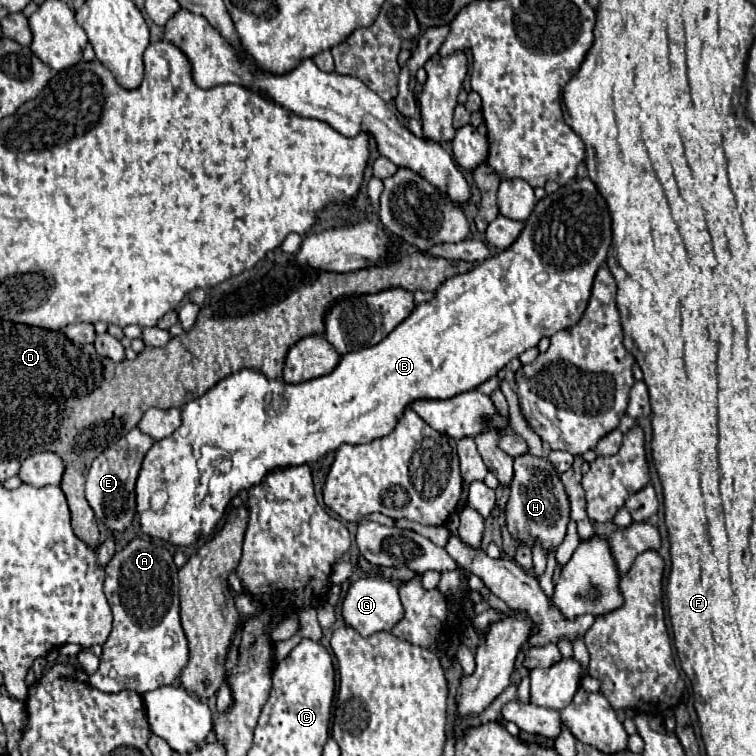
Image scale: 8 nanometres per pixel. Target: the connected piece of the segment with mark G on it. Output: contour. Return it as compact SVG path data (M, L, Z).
M375 576L361 578L351 584L343 598L343 618L361 636L371 636L377 632L391 632L391 628L405 616L405 608L399 598L399 590L389 582Z

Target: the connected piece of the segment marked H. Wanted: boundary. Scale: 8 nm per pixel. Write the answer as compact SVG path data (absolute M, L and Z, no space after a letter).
M523 454L515 458L515 476L511 484L511 498L507 504L507 528L513 538L533 544L535 538L541 540L545 550L555 550L565 536L565 528L569 522L569 500L565 488L551 466L549 460L535 458L531 454Z

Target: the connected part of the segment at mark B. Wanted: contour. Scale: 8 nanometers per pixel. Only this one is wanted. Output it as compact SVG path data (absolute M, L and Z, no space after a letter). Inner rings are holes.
M589 178L575 180L537 202L533 214L525 222L525 230L511 248L483 260L465 274L445 280L431 302L419 304L411 316L379 344L345 354L331 374L301 384L287 384L285 380L273 378L271 386L263 372L251 368L223 378L215 388L185 404L181 408L181 426L169 438L155 442L145 454L135 486L137 514L143 532L175 546L195 544L215 530L227 504L241 490L259 486L269 472L313 464L329 452L335 452L343 442L367 444L383 438L395 430L399 418L415 400L447 400L461 392L475 390L527 348L537 346L543 336L553 336L557 330L579 322L587 308L595 272L607 258L609 244L611 216L603 196ZM205 444L227 450L231 454L233 468L231 472L219 474L219 482L211 484L207 502L197 508L197 460L201 456L201 446ZM157 490L165 490L169 494L169 500L161 510L151 508L151 496Z

